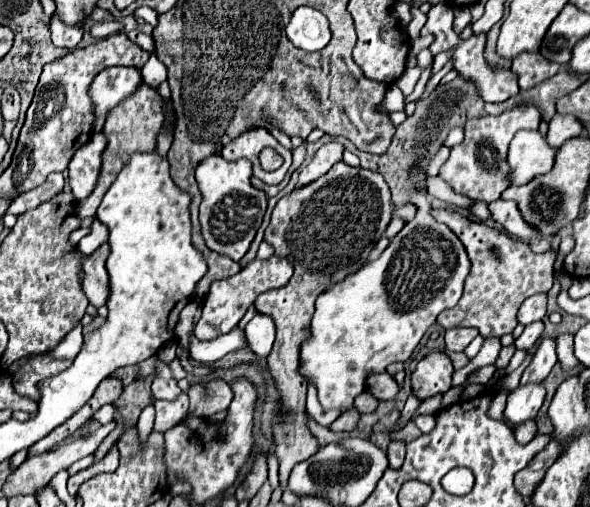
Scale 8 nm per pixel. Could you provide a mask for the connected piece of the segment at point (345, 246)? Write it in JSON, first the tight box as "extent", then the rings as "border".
{"extent":[255,161,391,485],"border":[[[339,161],[317,181],[279,199],[271,213],[271,223],[265,229],[265,241],[275,247],[277,255],[293,257],[295,261],[295,273],[285,287],[265,291],[255,299],[257,311],[271,317],[277,331],[267,363],[279,391],[277,411],[273,417],[273,435],[277,441],[279,479],[283,485],[287,485],[291,469],[315,455],[319,449],[319,441],[307,427],[307,381],[299,373],[299,349],[309,337],[315,299],[325,289],[347,277],[351,269],[363,267],[363,257],[367,261],[371,249],[385,233],[391,221],[391,211],[391,193],[379,173],[349,167]]]}

